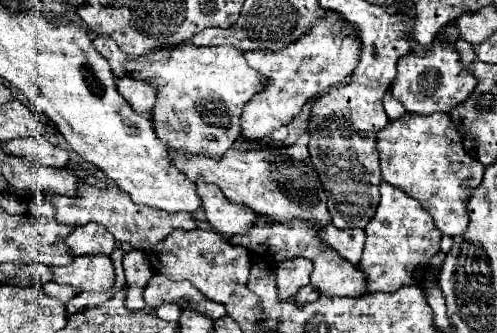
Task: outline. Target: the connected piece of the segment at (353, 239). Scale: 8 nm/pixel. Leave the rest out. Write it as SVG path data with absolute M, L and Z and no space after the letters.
M334 224L324 226L318 232L318 238L324 246L332 248L340 258L348 260L350 264L358 264L362 248L364 248L364 230L360 228L336 228Z

